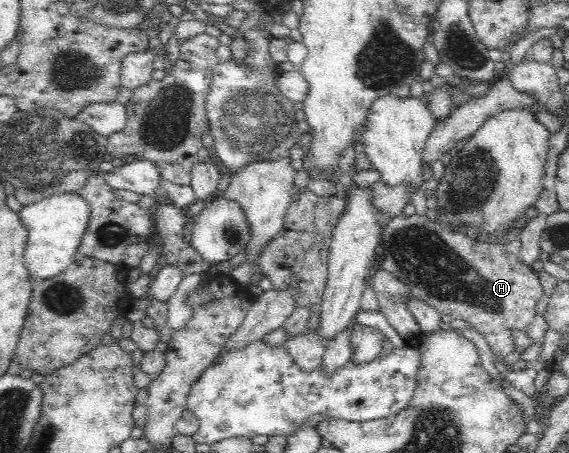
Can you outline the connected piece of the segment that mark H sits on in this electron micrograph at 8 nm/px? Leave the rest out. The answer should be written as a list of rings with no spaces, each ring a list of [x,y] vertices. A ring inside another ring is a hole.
[[[403,214],[382,229],[380,242],[378,267],[397,277],[412,295],[432,305],[440,314],[467,322],[489,344],[494,361],[495,358],[503,361],[514,353],[516,344],[513,331],[527,331],[531,319],[537,315],[535,307],[544,293],[538,273],[519,258],[522,250],[519,239],[509,245],[489,246],[470,236],[444,230],[428,220],[426,215]]]

